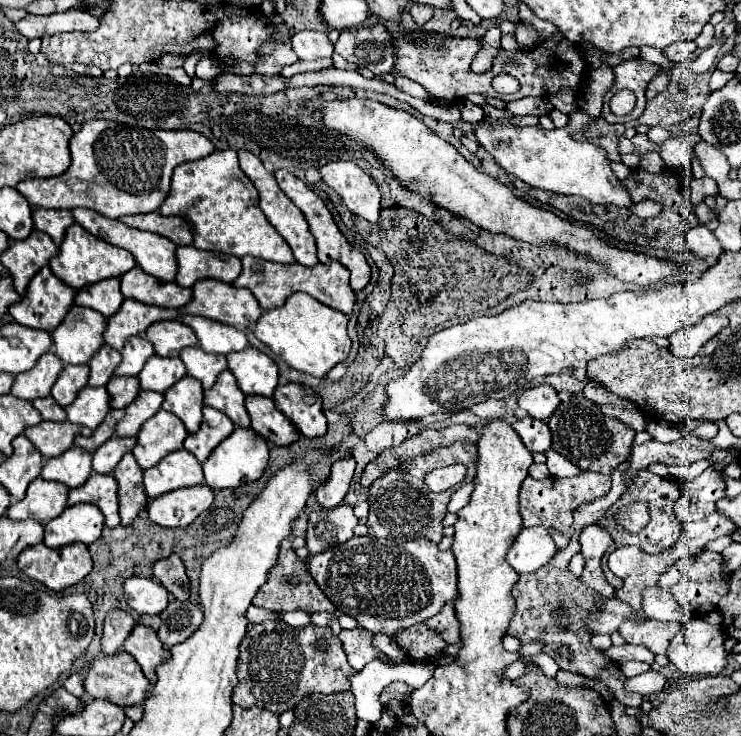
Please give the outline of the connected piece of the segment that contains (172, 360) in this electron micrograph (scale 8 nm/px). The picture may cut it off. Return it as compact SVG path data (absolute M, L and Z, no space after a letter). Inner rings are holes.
M153 355L139 373L141 389L157 393L163 393L183 377L185 377L185 365L179 357L159 357L159 355Z

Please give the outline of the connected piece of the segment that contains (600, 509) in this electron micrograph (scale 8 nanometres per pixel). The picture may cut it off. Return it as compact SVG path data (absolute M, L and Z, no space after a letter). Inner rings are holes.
M627 461L625 465L621 465L621 467L617 467L617 471L613 473L613 487L611 487L611 493L609 493L607 497L595 499L593 503L587 503L585 507L575 509L575 513L573 513L573 517L575 517L575 521L573 521L575 533L573 533L569 545L567 545L565 549L557 551L557 555L553 557L553 561L547 563L545 567L541 567L539 571L519 575L519 581L517 581L515 587L513 587L516 609L510 621L507 634L521 639L523 645L533 641L543 642L545 645L544 652L547 653L547 655L551 655L551 657L561 665L561 669L573 671L573 673L581 673L581 675L585 675L585 677L589 677L589 679L597 679L597 681L605 683L605 685L613 691L615 699L619 699L623 705L627 705L627 707L639 707L641 701L643 701L643 697L641 697L641 695L629 695L629 693L623 689L625 677L623 677L621 669L617 667L617 663L613 663L611 659L603 657L601 651L593 649L591 643L589 643L593 633L589 633L589 631L586 630L587 615L599 609L599 606L604 601L603 597L597 595L597 593L593 593L587 585L583 585L583 583L581 583L573 573L569 573L569 569L567 569L571 557L573 557L575 553L581 551L581 545L579 545L579 533L581 533L581 529L583 529L585 525L593 523L593 521L599 521L599 519L607 513L607 509L623 495L623 491L625 491L623 471L625 471L627 467L629 467L629 461ZM559 608L568 609L570 625L567 629L559 629L559 627L555 625L555 617L557 617L557 610ZM559 647L567 647L569 653L571 653L573 657L571 657L571 659L559 657L559 651L557 651Z

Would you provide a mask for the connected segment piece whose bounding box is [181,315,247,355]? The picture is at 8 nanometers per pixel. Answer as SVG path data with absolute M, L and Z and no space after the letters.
M183 315L181 323L189 325L195 331L199 339L199 347L207 353L227 355L247 347L247 337L241 329L235 329L205 317L195 317L195 315Z

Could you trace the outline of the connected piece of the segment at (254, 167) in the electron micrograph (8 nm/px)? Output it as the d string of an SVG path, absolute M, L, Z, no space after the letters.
M239 151L239 165L241 165L243 173L253 181L255 189L259 191L259 207L261 207L261 211L265 213L265 217L269 219L269 223L277 229L277 233L289 243L289 247L291 247L291 251L293 251L297 263L301 263L301 265L305 265L305 267L317 265L319 259L317 259L315 239L313 239L313 235L311 235L311 231L309 231L309 227L307 227L307 221L305 221L305 217L301 215L301 211L293 205L293 201L289 201L289 197L279 189L275 177L263 167L261 161L259 161L253 153L249 153L249 151Z

